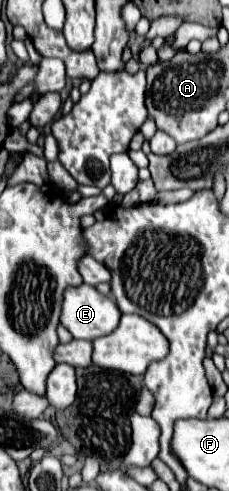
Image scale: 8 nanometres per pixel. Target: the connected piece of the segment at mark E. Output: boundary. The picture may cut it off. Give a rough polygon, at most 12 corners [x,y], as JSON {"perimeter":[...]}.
{"perimeter":[[90,285],[70,287],[60,323],[74,339],[96,339],[118,327],[112,297]]}

